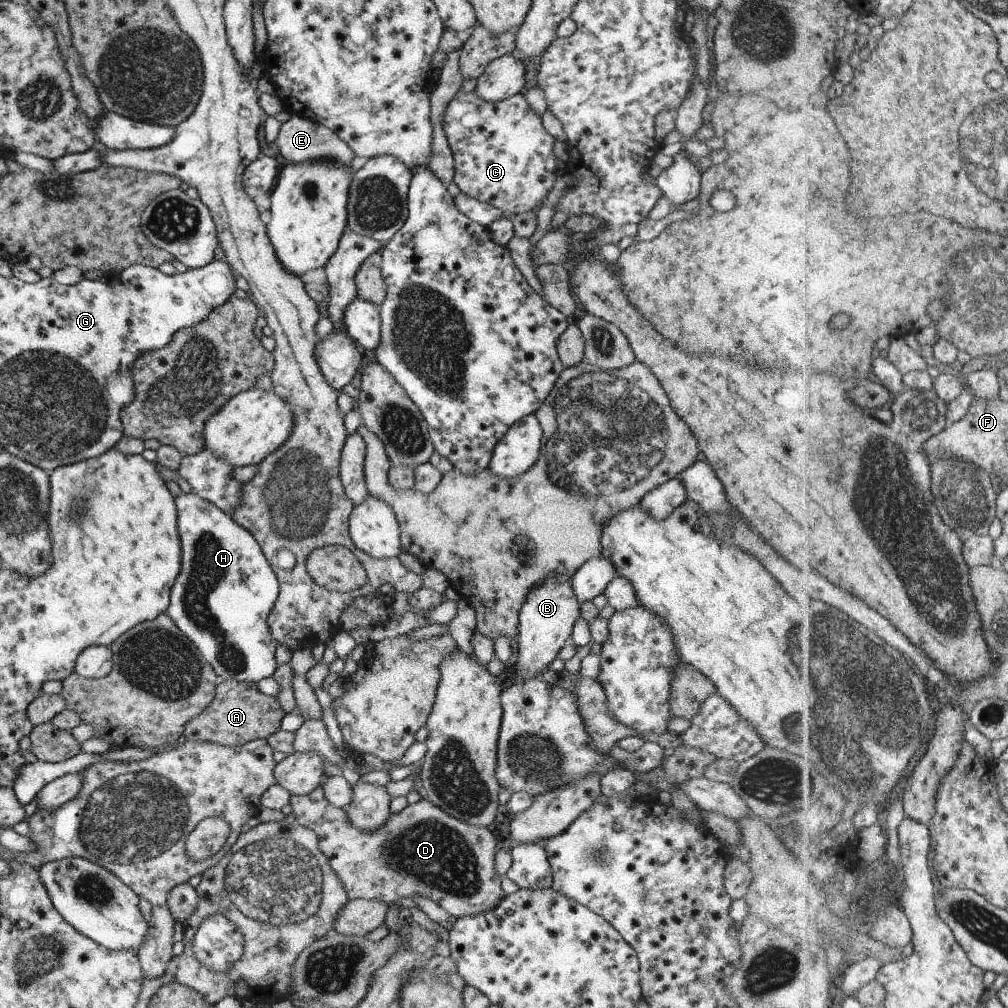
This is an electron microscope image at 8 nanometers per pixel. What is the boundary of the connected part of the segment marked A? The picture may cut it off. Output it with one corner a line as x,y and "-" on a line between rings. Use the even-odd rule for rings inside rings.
219,680
213,700
185,724
182,735
187,741
209,741
232,747
271,736
279,730
283,715
278,700
259,692
255,683

